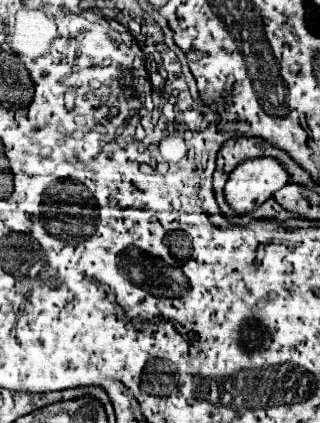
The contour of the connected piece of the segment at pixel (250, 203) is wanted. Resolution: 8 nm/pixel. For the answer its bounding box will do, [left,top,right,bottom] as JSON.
[224,159,288,215]

